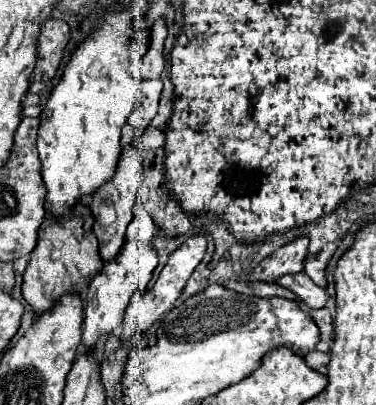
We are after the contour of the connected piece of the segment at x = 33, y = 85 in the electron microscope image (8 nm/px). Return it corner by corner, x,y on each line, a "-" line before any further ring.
47,19
37,39
37,63
29,77
31,93
39,93
51,83
67,43
69,43
69,25
61,19

